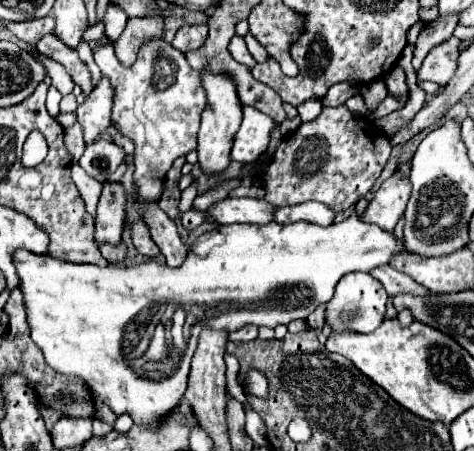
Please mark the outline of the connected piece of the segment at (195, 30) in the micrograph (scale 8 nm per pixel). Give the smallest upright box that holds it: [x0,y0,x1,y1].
[172,25,208,53]

